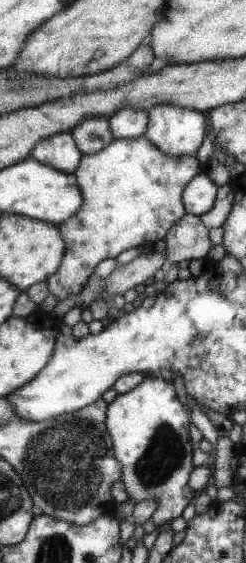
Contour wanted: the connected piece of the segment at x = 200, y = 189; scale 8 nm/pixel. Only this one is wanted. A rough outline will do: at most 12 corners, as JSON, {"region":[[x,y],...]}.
{"region":[[202,172],[186,183],[181,202],[199,217],[212,209],[217,186]]}

